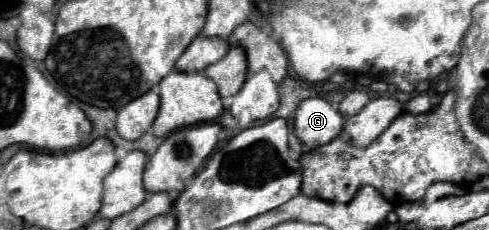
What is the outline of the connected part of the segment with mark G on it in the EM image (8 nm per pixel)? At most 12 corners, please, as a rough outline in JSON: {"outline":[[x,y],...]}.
{"outline":[[321,97],[295,111],[295,135],[319,147],[341,135],[341,111]]}

